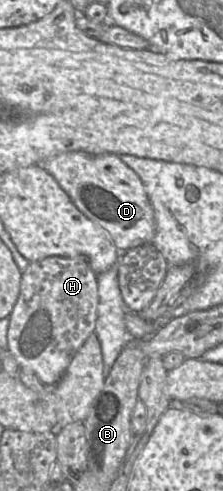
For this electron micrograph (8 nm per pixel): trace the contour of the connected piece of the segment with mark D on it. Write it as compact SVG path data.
M73 151L53 156L37 165L41 165L55 178L85 216L107 231L119 251L130 250L143 244L151 244L156 232L152 204L138 174L126 165L117 154L91 155L82 151Z

